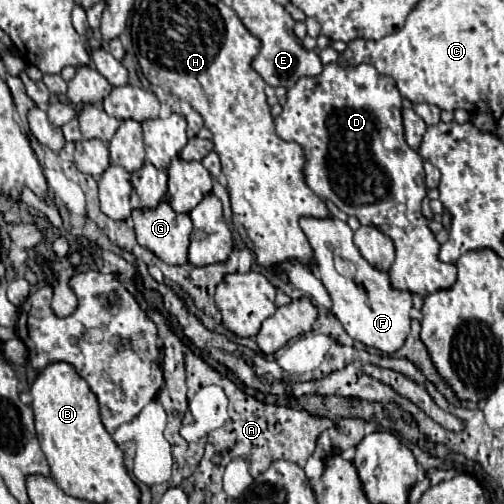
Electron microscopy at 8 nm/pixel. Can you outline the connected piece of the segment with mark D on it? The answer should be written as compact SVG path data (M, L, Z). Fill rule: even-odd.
M327 64L319 76L301 76L297 84L287 90L287 102L283 106L283 112L275 120L275 126L279 138L303 146L303 176L307 186L317 196L331 200L339 210L343 210L347 216L355 216L361 224L377 226L383 234L387 234L393 240L397 254L393 266L389 268L389 274L395 288L427 296L435 290L443 290L455 284L457 266L439 260L441 244L435 240L435 234L429 228L429 220L421 212L421 202L427 196L423 180L423 158L415 150L411 150L403 138L401 94L393 78L377 74L377 70L367 64L359 64L355 68ZM383 130L391 130L397 136L401 144L399 150L387 150L383 146Z

